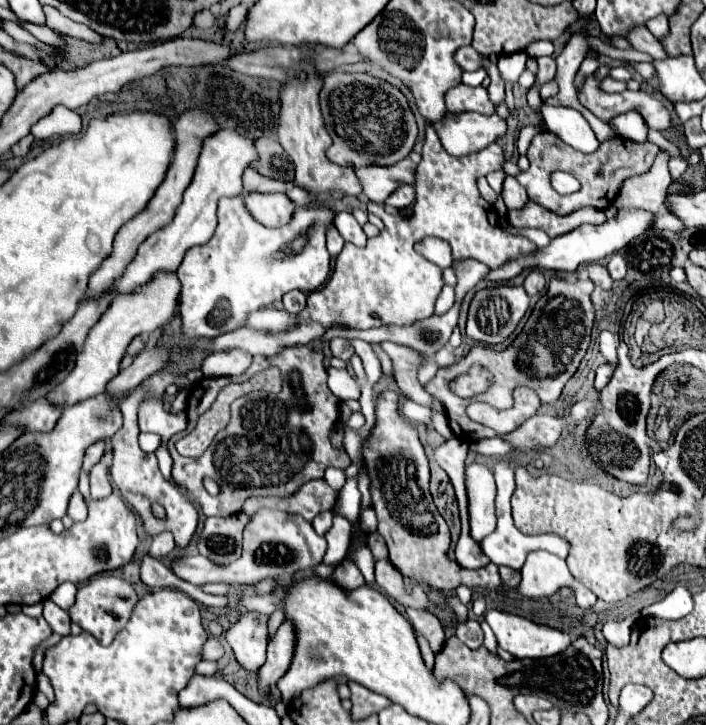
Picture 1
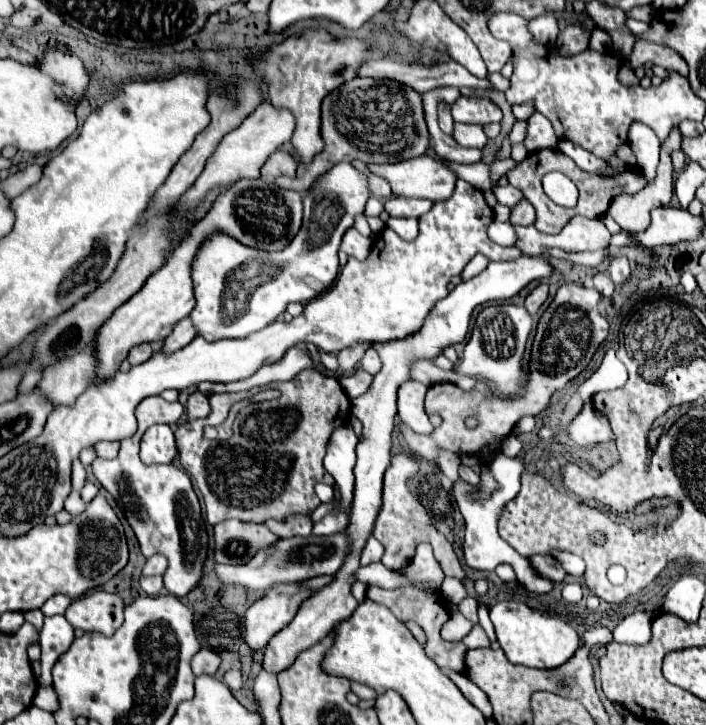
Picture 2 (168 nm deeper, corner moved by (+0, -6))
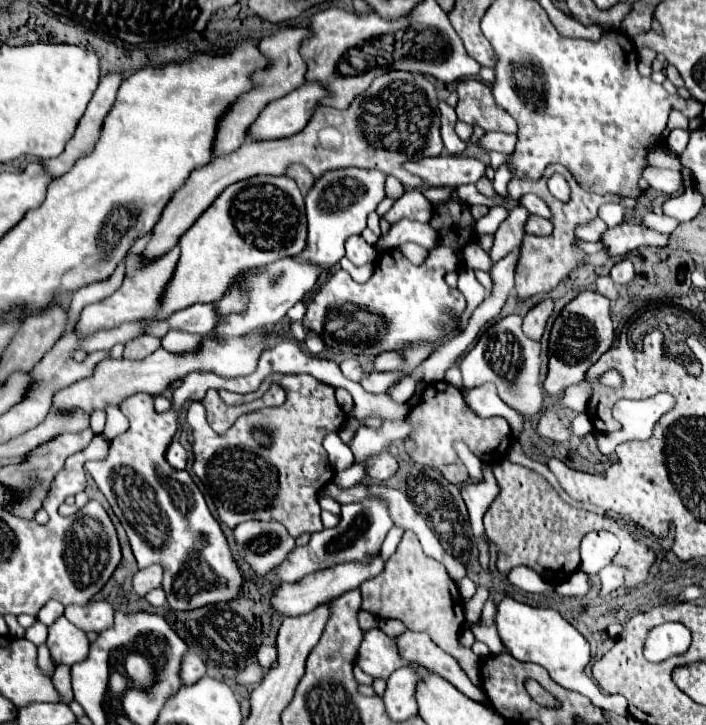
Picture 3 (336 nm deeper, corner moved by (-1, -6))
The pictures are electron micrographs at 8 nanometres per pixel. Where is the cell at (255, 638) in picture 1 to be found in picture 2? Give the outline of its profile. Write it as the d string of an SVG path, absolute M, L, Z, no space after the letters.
M299 583L271 587L245 613L245 641L251 649L263 649L269 639L291 623L301 603L313 595Z

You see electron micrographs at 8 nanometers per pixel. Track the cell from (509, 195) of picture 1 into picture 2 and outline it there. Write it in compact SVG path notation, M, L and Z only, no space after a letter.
M523 199L519 205L511 209L511 225L533 225L533 223L535 223L535 209L527 199Z

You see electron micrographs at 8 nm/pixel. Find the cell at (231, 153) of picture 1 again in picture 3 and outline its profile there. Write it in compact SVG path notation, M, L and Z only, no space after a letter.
M304 83L282 99L268 103L248 127L248 141L270 141L300 133L310 121L318 101L328 91L316 83Z

